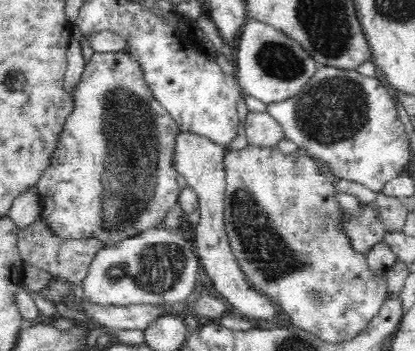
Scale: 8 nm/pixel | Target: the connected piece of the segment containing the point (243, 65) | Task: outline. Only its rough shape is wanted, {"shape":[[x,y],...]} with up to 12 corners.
{"shape":[[247,18],[234,44],[241,91],[298,94],[317,63],[282,31]]}

